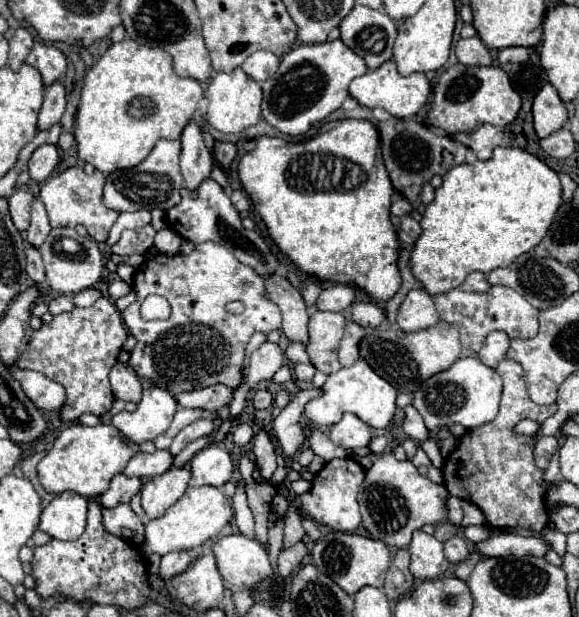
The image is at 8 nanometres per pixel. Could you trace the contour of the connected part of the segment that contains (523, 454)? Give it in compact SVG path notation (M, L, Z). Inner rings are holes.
M501 360L497 366L497 374L503 378L503 398L499 414L493 422L473 428L459 438L457 446L445 458L445 488L451 496L471 500L485 514L485 524L491 528L543 530L549 522L545 496L553 484L545 482L543 470L535 466L535 438L517 434L515 424L525 418L543 422L557 412L557 404L539 406L529 398L523 382L523 368L517 362Z

